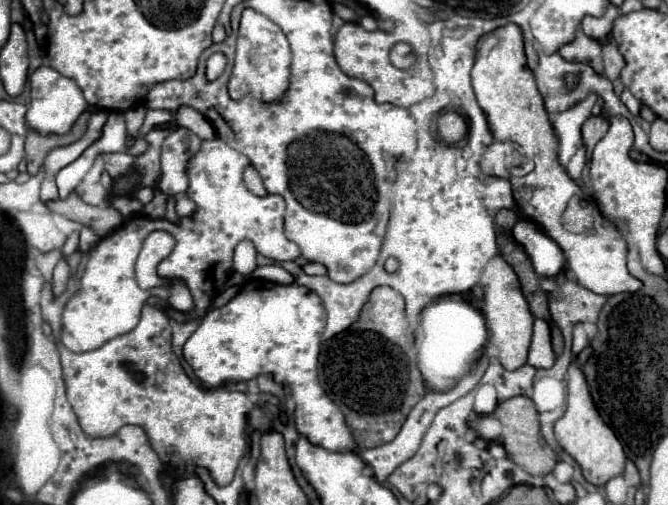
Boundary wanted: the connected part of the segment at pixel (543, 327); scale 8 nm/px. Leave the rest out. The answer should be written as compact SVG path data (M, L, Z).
M535 319L533 339L531 339L527 363L531 367L535 367L535 369L549 369L555 363L555 353L553 353L553 347L551 347L549 325L543 319Z

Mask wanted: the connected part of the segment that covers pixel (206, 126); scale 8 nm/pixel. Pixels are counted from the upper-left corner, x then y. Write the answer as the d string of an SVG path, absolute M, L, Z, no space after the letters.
M179 107L179 111L175 113L175 121L179 127L193 131L201 139L213 139L215 137L211 123L203 115L199 115L199 111L195 111L193 107Z

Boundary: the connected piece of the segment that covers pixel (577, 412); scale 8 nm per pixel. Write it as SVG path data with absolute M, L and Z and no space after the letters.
M587 347L577 361L571 363L569 373L567 373L567 387L569 387L569 403L567 403L567 411L565 415L555 423L555 439L559 441L559 445L579 463L583 477L595 485L595 487L603 487L611 477L617 477L623 473L625 469L625 453L623 447L619 443L619 439L615 437L615 433L603 423L603 419L599 417L599 413L595 411L595 405L591 401L589 389L587 389L587 381L585 375L581 371L581 365L589 359L591 355L591 347Z

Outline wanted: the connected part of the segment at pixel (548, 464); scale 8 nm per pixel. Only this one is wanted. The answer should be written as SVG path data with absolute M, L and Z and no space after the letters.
M513 397L503 401L503 433L501 443L507 449L507 455L513 463L525 469L529 475L549 475L555 469L555 453L553 449L543 443L539 433L539 413L529 397Z

